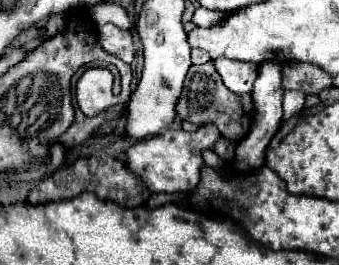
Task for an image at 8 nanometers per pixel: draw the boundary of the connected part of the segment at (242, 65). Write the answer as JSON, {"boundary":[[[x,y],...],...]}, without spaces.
{"boundary":[[[220,58],[214,60],[216,70],[220,72],[224,84],[236,92],[236,94],[248,94],[252,90],[252,84],[258,74],[258,66],[252,62],[240,62],[240,60],[228,60]]]}

